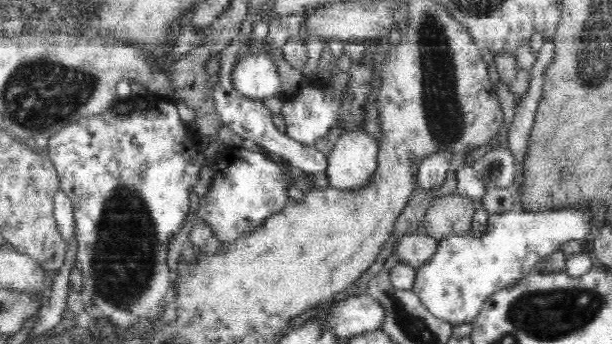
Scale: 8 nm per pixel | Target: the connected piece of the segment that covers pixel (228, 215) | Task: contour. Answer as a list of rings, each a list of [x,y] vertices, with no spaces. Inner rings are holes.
[[[225,147],[221,156],[223,166],[213,166],[215,176],[211,190],[200,200],[199,209],[192,220],[193,226],[199,222],[209,223],[209,229],[217,237],[221,246],[230,245],[239,235],[250,233],[273,213],[279,212],[288,202],[288,187],[291,173],[284,161],[277,157],[267,157],[243,147]]]

